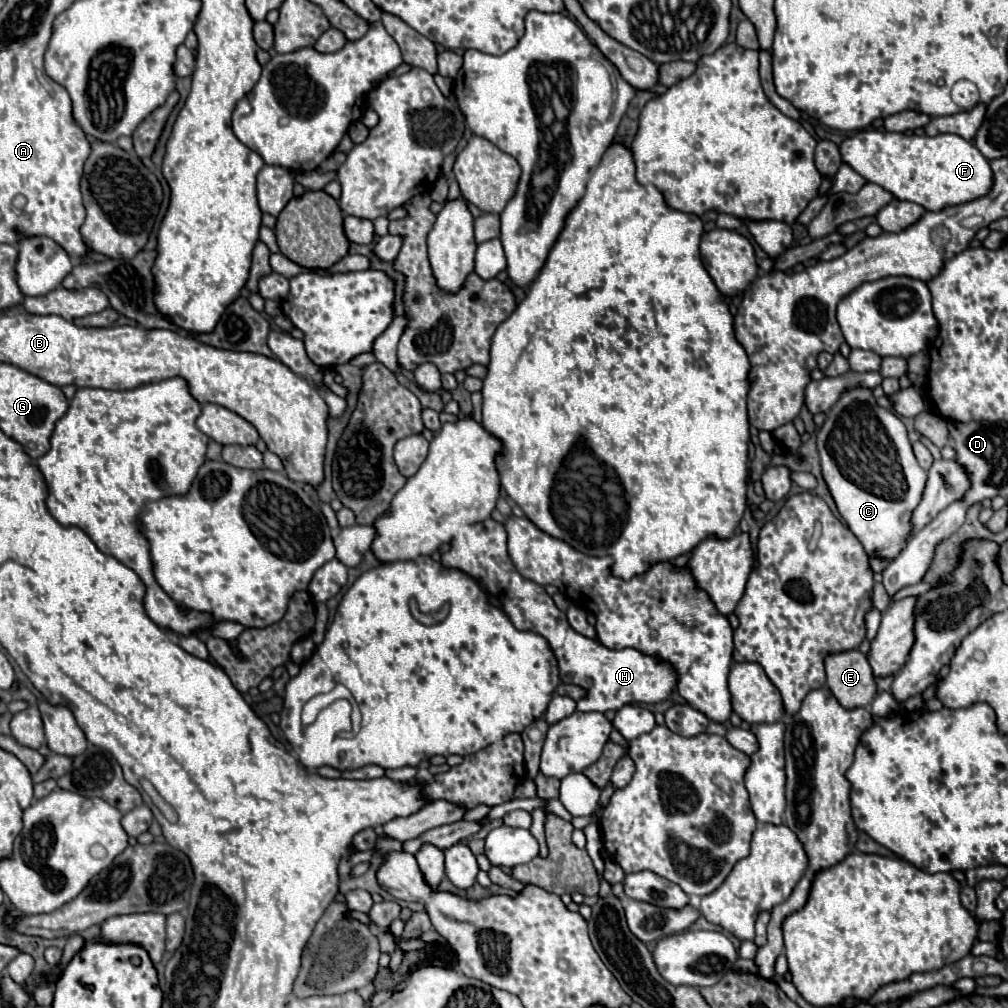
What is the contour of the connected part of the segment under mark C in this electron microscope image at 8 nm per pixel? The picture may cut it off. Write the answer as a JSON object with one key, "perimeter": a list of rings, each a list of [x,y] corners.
{"perimeter":[[[853,386],[847,388],[835,406],[827,412],[823,426],[817,432],[817,452],[821,460],[821,474],[827,482],[827,488],[837,504],[841,518],[847,522],[851,532],[859,538],[867,554],[879,554],[893,560],[905,544],[905,538],[911,530],[909,518],[921,500],[927,472],[917,464],[907,438],[907,428],[901,418],[879,406],[871,388]]]}

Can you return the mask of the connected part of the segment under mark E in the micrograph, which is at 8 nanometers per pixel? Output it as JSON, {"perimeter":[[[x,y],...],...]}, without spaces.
{"perimeter":[[[845,650],[825,658],[827,686],[845,708],[869,706],[875,696],[875,678],[867,656],[859,650]]]}

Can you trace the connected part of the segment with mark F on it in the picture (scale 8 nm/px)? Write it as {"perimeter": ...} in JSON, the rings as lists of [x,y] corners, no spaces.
{"perimeter":[[[861,130],[851,138],[845,138],[839,146],[841,158],[853,170],[857,170],[867,182],[879,184],[899,200],[909,200],[925,210],[941,210],[969,202],[989,192],[993,174],[989,160],[967,140],[957,134],[917,136],[899,132]]]}

